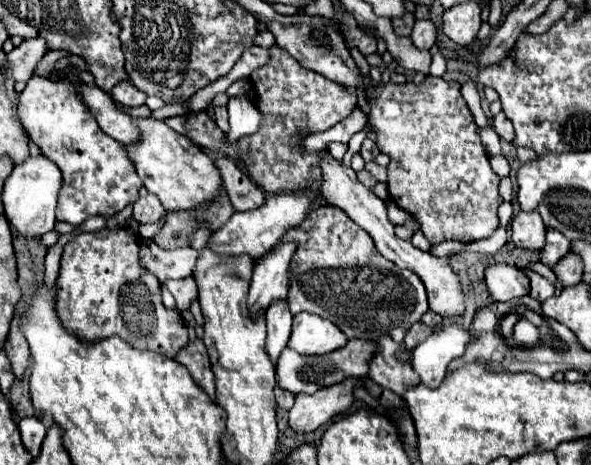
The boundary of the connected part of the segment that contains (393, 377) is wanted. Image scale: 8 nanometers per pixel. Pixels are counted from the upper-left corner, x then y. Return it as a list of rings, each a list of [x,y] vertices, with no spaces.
[[[383,337],[377,343],[381,345],[381,351],[373,357],[373,363],[369,363],[369,379],[403,397],[407,389],[419,385],[419,377],[413,373],[411,363],[397,361],[395,357],[395,351],[405,349],[405,345],[393,343],[389,337]]]

